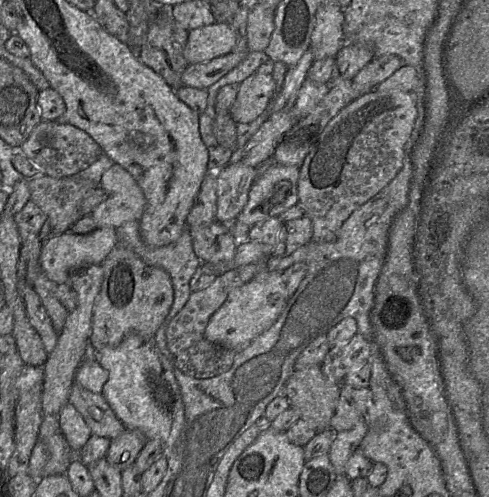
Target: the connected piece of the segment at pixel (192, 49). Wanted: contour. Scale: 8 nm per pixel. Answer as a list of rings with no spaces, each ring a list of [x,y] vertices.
[[[227,22],[190,30],[183,55],[188,64],[207,62],[213,58],[233,52],[236,34]]]

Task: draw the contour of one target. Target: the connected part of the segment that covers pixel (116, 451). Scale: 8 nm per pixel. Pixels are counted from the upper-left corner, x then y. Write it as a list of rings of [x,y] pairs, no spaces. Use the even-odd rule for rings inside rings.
[[[125,429],[118,437],[111,439],[106,460],[120,471],[134,464],[147,438],[138,430]]]

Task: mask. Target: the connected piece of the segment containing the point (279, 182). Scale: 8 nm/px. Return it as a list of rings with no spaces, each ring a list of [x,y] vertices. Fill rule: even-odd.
[[[275,164],[260,173],[248,194],[248,201],[236,221],[247,228],[270,217],[278,217],[299,203],[300,168]]]

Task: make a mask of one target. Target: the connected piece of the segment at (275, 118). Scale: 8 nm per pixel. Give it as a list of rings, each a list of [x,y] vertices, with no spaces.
[[[292,111],[273,112],[244,146],[233,150],[229,163],[258,167],[273,157],[277,146],[297,120]]]

